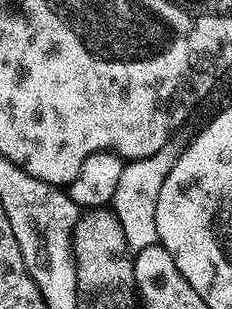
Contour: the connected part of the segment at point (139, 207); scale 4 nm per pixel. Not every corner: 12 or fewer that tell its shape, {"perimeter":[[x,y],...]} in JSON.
{"perimeter":[[185,123],[124,166],[113,216],[129,250],[157,244],[158,191],[198,132]]}

